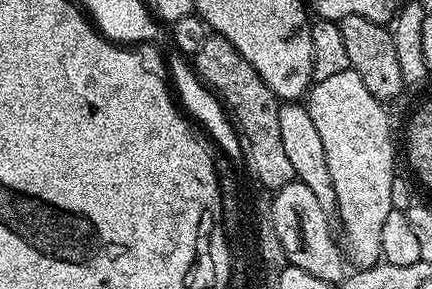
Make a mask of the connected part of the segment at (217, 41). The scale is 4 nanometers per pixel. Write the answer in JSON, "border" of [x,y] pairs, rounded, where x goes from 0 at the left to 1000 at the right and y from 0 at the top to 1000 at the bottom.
{"border":[[[500,114],[486,118],[479,142],[470,142],[470,170],[461,170],[461,183],[444,194],[442,228],[456,253],[458,273],[512,346],[523,388],[535,401],[537,422],[544,429],[558,471],[558,533],[563,540],[563,567],[572,588],[586,602],[586,619],[595,633],[606,633],[623,668],[644,661],[655,640],[681,630],[683,609],[674,585],[674,557],[664,543],[664,526],[655,519],[655,471],[646,450],[646,377],[650,356],[641,339],[641,325],[627,311],[609,280],[609,266],[600,266],[600,253],[572,211],[572,197],[563,197],[553,183],[553,170],[544,170],[544,156],[535,156],[535,142],[525,142],[514,121]]]}

